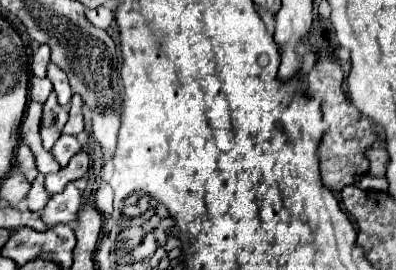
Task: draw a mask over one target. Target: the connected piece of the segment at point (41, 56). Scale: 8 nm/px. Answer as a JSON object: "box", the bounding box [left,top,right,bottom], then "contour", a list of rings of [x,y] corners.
{"box":[30,45,50,77],"contour":[[[40,45],[38,51],[36,51],[34,57],[32,57],[30,71],[32,71],[36,77],[46,77],[46,67],[48,67],[48,63],[50,63],[50,47]]]}

